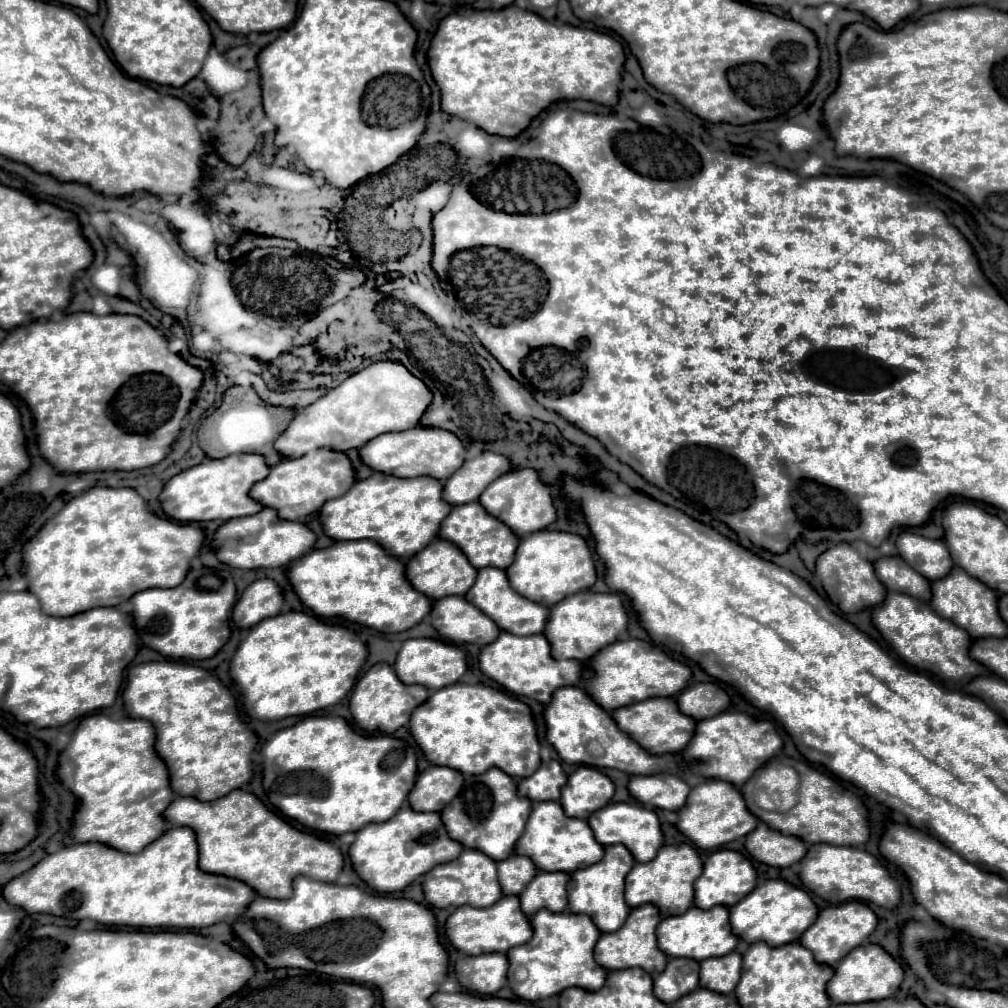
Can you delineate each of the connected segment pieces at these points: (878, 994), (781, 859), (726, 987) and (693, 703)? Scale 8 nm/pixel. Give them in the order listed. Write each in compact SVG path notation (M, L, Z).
M862 943L852 949L834 969L834 977L826 985L826 995L832 1003L866 1003L892 997L904 979L902 967L878 945Z
M758 823L752 833L744 839L744 849L756 859L758 863L766 863L772 867L790 867L798 863L802 857L802 841L794 841L794 837L782 837L782 833L770 833L766 825Z
M736 951L724 957L706 959L700 963L698 987L710 989L720 995L730 995L734 991L734 985L738 985L740 969L742 969L742 959Z
M692 683L676 695L678 711L700 721L702 717L714 717L730 705L730 697L714 683Z

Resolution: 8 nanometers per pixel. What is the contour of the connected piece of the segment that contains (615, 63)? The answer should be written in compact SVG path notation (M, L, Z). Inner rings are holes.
M508 5L504 9L498 11L474 11L474 13L462 15L453 13L438 21L438 29L432 37L430 49L426 51L426 59L428 59L428 67L430 67L430 75L440 91L440 107L444 113L460 117L464 121L472 121L476 127L480 127L482 131L490 133L490 135L502 135L502 137L516 137L520 131L524 131L530 125L530 119L536 117L542 109L546 109L550 103L560 101L560 99L588 99L594 103L602 103L602 105L614 105L618 101L618 83L620 83L620 73L622 73L622 65L624 65L624 51L622 45L600 31L592 31L592 29L582 29L582 27L574 27L574 25L556 25L550 21L544 21L540 15L526 11L526 9L518 9L514 5Z

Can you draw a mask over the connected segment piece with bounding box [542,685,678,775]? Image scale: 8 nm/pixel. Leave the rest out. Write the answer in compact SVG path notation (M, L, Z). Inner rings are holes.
M578 685L572 687L560 687L552 693L550 703L544 707L544 725L546 725L546 735L544 739L558 751L560 759L564 763L578 763L578 765L588 765L588 767L614 767L620 769L628 775L634 773L678 773L674 769L674 755L662 755L654 757L646 753L640 745L634 745L626 733L622 733L616 725L610 713L606 713L600 705L596 705L584 689ZM596 741L600 745L600 755L594 755L588 751L588 745Z

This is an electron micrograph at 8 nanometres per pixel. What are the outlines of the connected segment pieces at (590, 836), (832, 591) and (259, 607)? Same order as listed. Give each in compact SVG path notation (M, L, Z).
M544 801L542 805L532 805L532 813L526 823L526 831L516 841L514 853L526 855L540 871L572 873L574 869L582 869L598 861L598 857L602 857L602 849L604 847L594 841L594 833L586 825L584 819L566 817L558 801Z
M840 543L832 549L826 549L818 559L816 559L816 575L822 581L822 587L830 601L846 613L858 611L858 609L868 609L882 601L886 589L884 585L876 579L874 567L870 561L862 559L856 549L852 549L848 543Z
M260 579L246 587L232 609L232 621L248 629L266 617L276 617L282 609L282 591L272 579Z

